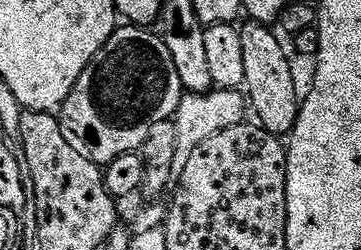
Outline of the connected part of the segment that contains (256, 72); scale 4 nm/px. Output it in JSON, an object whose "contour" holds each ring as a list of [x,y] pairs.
{"contour":[[[249,22],[246,25],[241,28],[245,75],[243,88],[247,93],[252,115],[253,112],[257,115],[254,116],[256,123],[266,128],[272,136],[288,137],[297,121],[299,107],[299,92],[297,96],[297,80],[293,77],[293,64],[289,61],[284,46],[281,45],[282,37],[270,25],[256,22]]]}

